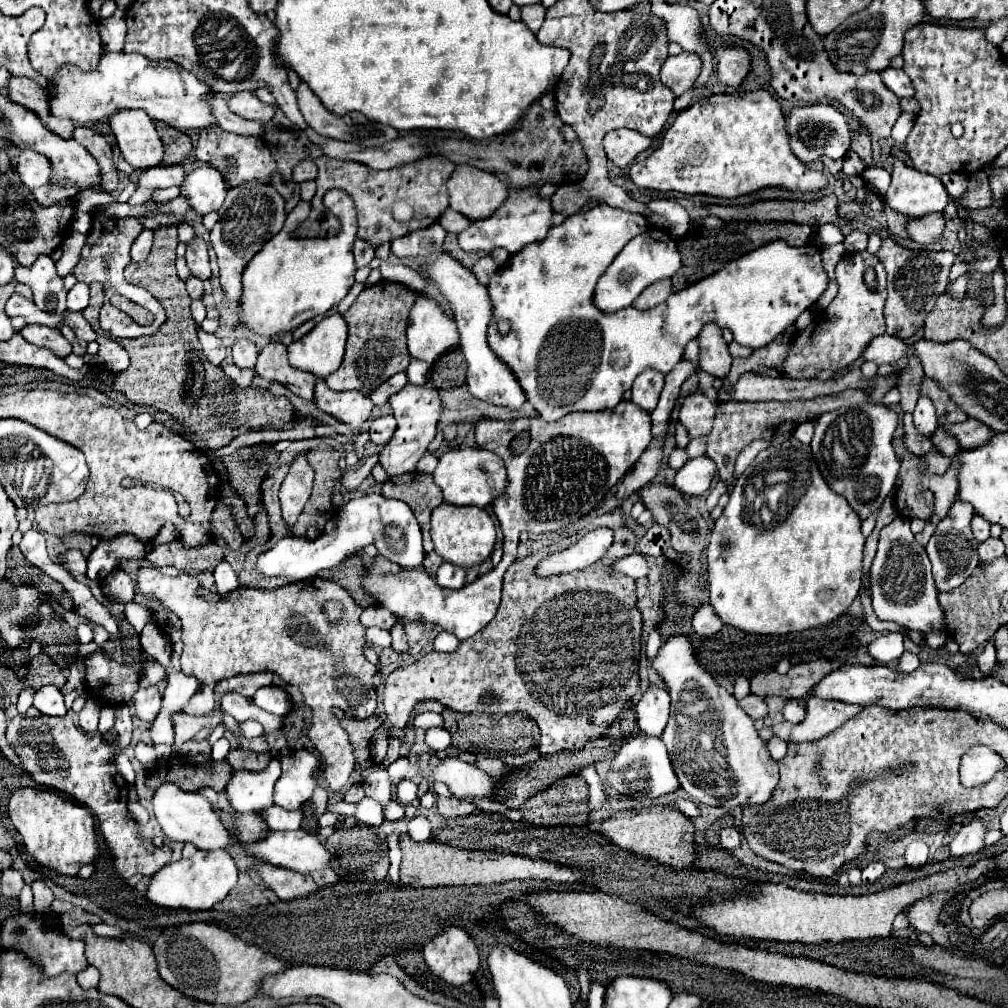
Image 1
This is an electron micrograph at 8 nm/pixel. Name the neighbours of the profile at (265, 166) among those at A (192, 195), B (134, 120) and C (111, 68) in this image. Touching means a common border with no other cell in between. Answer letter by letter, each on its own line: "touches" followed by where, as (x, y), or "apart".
A: touches (220, 173)
B: apart
C: touches (208, 127)

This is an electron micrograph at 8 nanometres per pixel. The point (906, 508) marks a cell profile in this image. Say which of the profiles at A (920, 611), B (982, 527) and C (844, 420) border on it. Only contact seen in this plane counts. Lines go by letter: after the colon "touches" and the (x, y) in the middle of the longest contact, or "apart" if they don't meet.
A: touches (904, 516)
B: apart
C: touches (899, 461)

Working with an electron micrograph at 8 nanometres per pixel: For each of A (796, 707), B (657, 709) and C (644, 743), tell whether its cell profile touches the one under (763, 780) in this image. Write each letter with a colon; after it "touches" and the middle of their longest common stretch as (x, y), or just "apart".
A: apart
B: touches (670, 711)
C: touches (671, 762)

